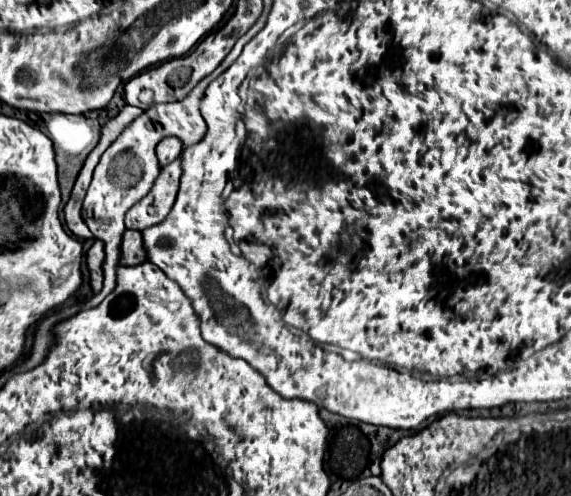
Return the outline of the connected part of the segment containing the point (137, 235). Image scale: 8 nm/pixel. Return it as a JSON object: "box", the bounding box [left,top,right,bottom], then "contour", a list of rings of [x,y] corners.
{"box":[119,230,145,266],"contour":[[[125,230],[121,238],[121,256],[119,264],[121,266],[137,266],[145,258],[145,248],[141,246],[141,232],[137,230]]]}

